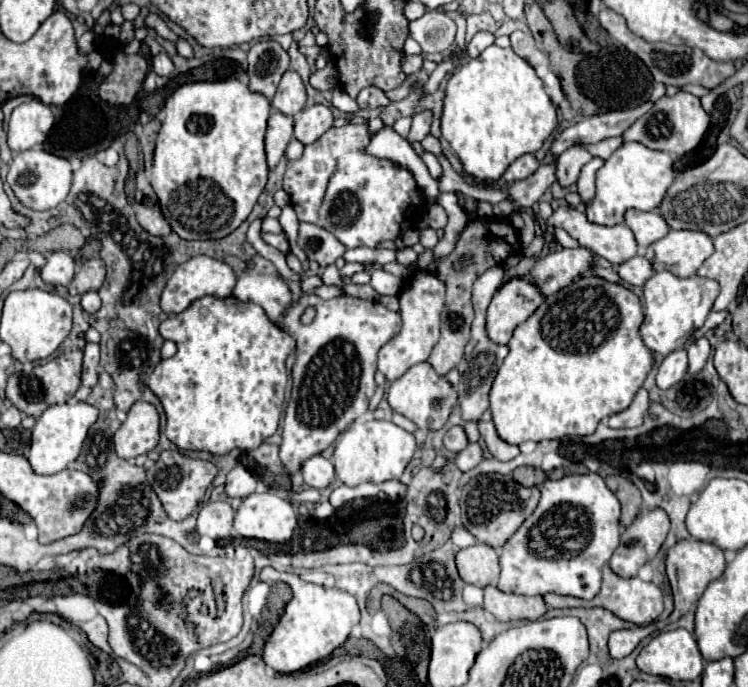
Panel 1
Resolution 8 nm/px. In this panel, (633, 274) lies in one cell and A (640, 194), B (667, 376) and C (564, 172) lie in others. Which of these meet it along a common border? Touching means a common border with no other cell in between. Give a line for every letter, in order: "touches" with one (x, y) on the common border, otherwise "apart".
A: apart
B: apart
C: apart

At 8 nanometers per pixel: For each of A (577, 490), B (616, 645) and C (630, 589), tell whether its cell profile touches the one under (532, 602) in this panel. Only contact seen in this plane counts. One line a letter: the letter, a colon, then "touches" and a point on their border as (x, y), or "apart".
A: touches (505, 591)
B: apart
C: touches (545, 603)

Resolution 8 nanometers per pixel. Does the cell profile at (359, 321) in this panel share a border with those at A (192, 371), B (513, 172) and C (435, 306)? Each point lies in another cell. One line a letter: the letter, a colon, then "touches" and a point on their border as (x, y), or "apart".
A: touches (289, 334)
B: apart
C: touches (397, 333)

